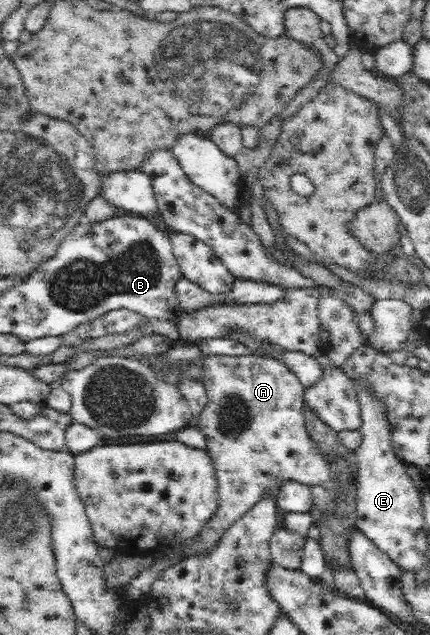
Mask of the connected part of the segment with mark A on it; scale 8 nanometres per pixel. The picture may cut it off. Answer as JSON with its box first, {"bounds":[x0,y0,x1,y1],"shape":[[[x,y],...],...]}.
{"bounds":[187,354,357,557],"shape":[[[212,354],[211,356],[205,356],[199,363],[200,365],[200,379],[204,383],[207,392],[207,405],[204,406],[197,421],[194,424],[203,431],[206,443],[206,452],[211,456],[215,471],[216,480],[218,481],[218,510],[214,513],[214,516],[201,528],[201,531],[196,537],[193,537],[188,541],[189,547],[187,547],[187,557],[191,555],[199,555],[204,551],[211,549],[218,539],[230,529],[231,525],[235,523],[243,514],[250,511],[255,507],[257,503],[261,503],[265,497],[273,496],[275,489],[278,489],[285,480],[298,481],[304,485],[309,485],[313,488],[327,489],[333,496],[341,496],[342,492],[350,487],[350,483],[353,483],[353,479],[357,478],[357,457],[355,450],[344,449],[338,456],[329,456],[329,454],[322,453],[321,448],[310,436],[310,433],[306,430],[306,423],[303,415],[303,403],[304,403],[304,385],[299,381],[299,378],[295,373],[291,372],[291,369],[284,367],[279,363],[279,360],[272,358],[271,356],[262,355],[229,355],[229,354]]]}

